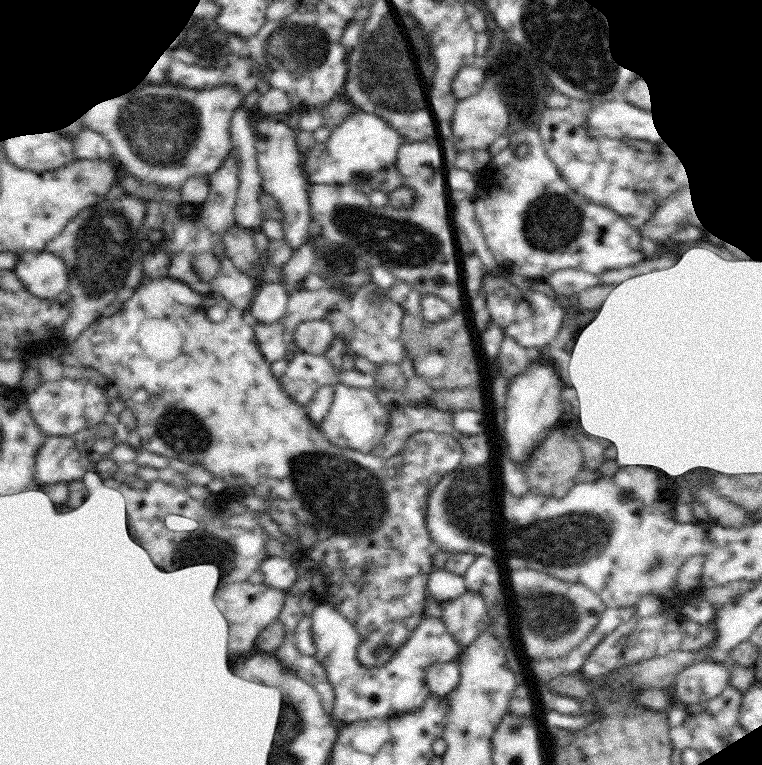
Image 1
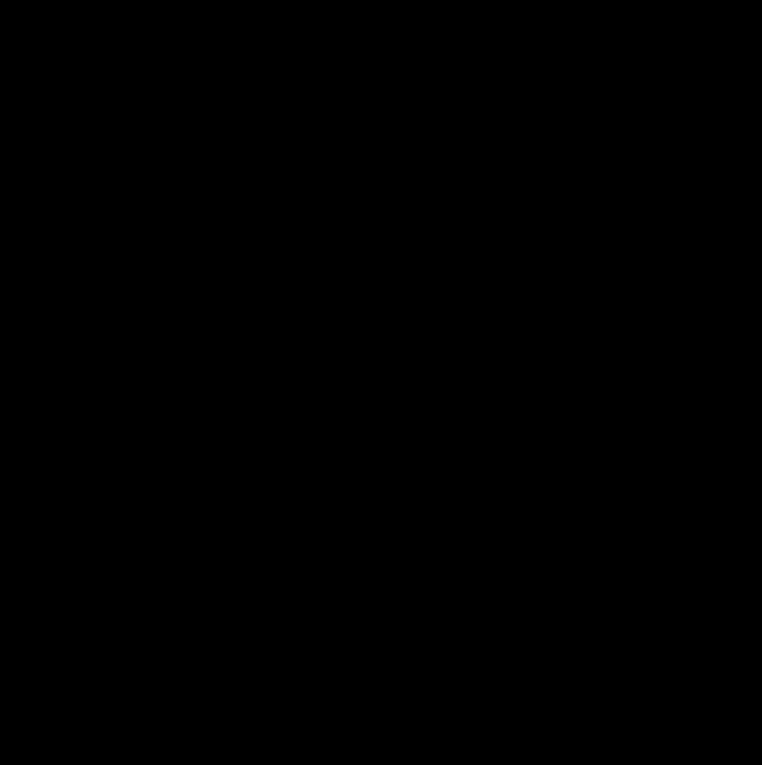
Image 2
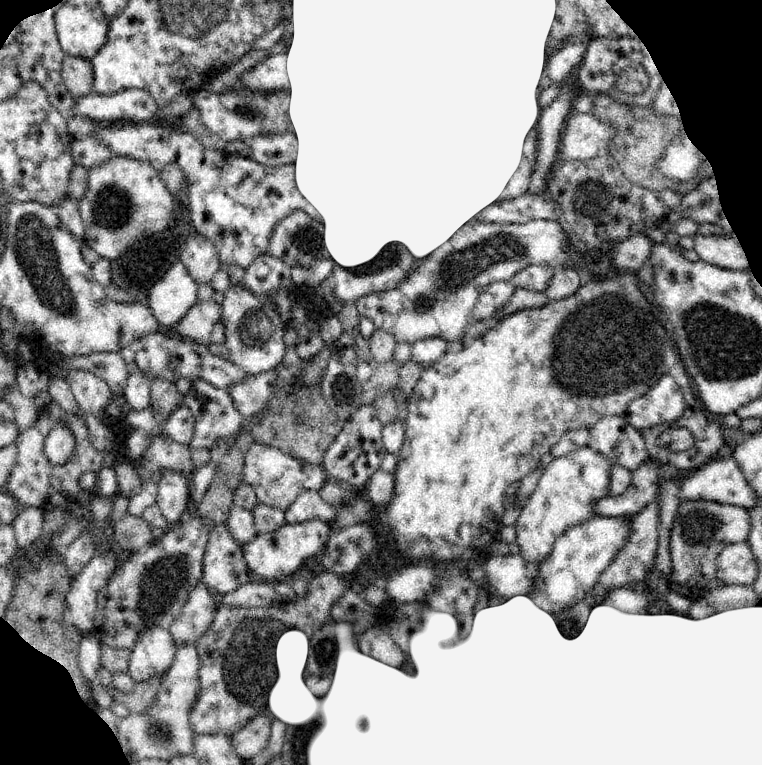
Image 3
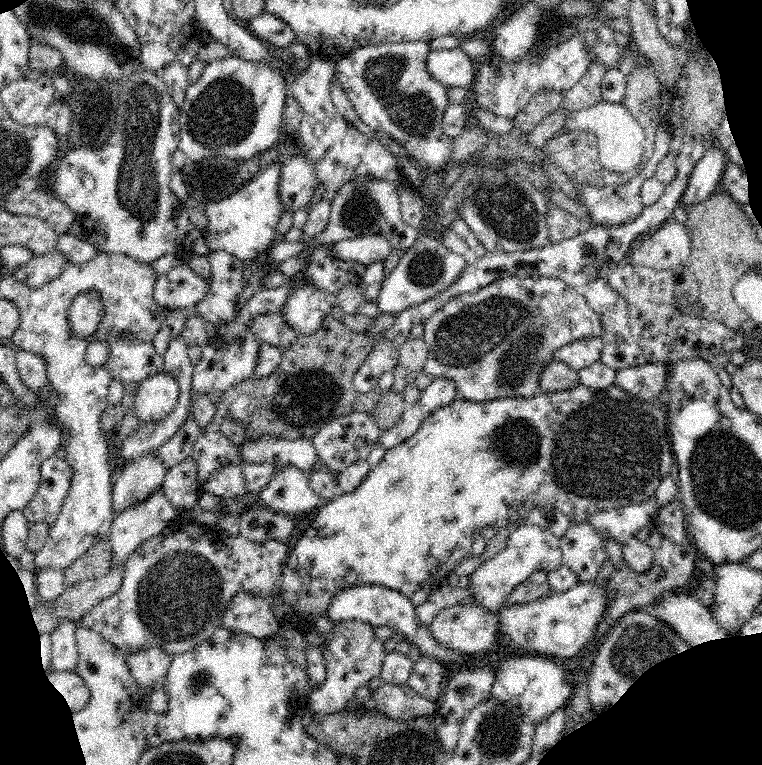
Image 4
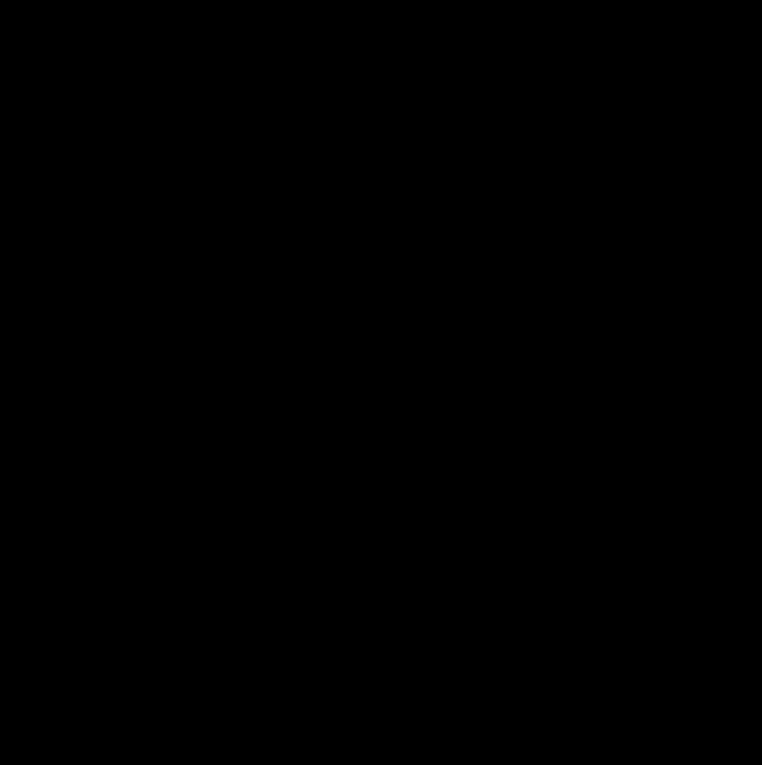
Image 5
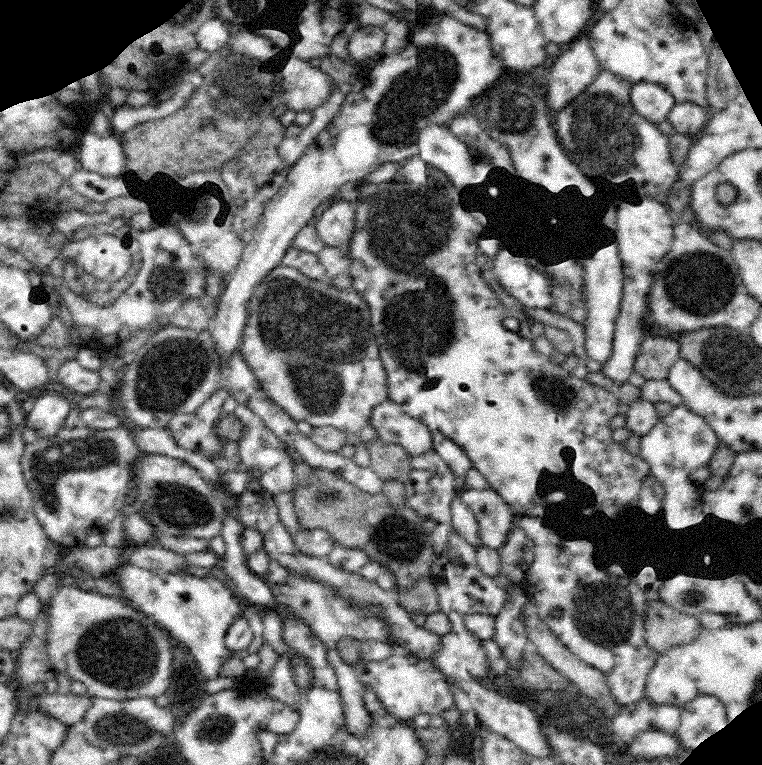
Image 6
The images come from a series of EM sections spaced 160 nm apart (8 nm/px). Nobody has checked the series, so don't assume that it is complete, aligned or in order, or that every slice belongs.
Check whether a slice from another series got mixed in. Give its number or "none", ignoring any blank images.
none

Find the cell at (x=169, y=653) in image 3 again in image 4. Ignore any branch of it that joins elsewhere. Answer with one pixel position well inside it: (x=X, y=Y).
(x=124, y=288)

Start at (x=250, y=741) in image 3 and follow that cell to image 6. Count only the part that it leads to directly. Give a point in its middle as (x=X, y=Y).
(x=665, y=628)

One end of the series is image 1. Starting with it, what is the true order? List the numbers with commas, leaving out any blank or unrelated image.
1, 6, 4, 3

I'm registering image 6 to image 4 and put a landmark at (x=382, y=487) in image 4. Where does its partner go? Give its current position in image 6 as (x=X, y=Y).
(x=471, y=427)

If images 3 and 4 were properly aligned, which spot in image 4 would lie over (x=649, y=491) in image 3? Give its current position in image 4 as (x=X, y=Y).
(x=601, y=598)

